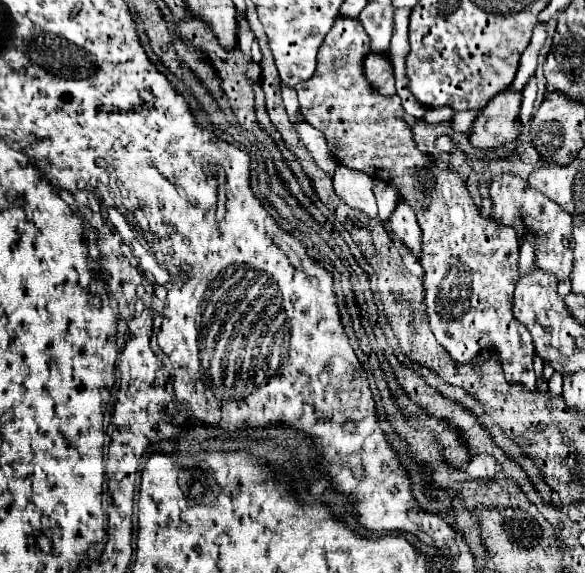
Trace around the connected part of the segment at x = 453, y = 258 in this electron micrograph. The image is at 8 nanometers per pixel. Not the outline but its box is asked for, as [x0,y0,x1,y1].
[296,16,536,388]

